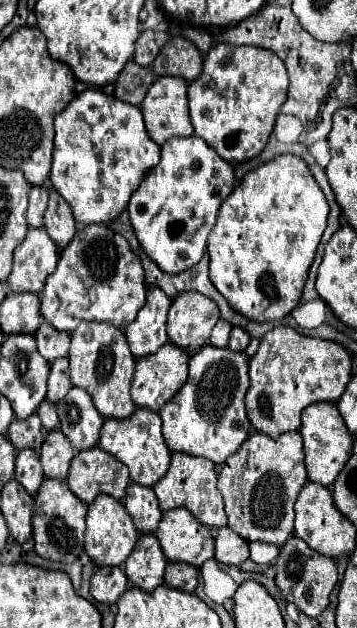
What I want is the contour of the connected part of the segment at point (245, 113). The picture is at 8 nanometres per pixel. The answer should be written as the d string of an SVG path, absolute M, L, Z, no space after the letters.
M216 44L210 48L204 58L202 74L188 84L188 108L190 120L194 126L194 136L206 140L224 160L244 162L262 152L268 142L268 136L274 130L276 116L280 106L286 100L288 92L288 74L286 66L274 52L262 50L258 46L234 46L234 44Z

